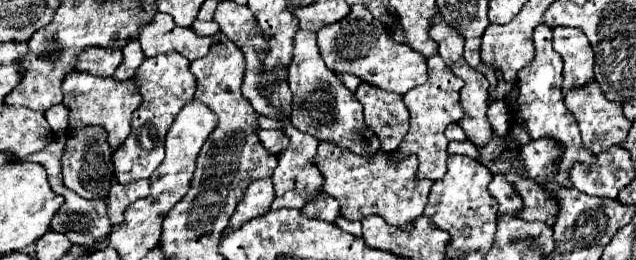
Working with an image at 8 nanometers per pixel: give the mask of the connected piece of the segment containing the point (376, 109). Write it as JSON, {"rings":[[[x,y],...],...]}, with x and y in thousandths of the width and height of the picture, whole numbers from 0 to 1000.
{"rings":[[[569,319],[557,365],[572,404],[572,458],[597,535],[597,573],[623,581],[642,504],[642,419],[632,365],[601,350],[582,319]]]}

